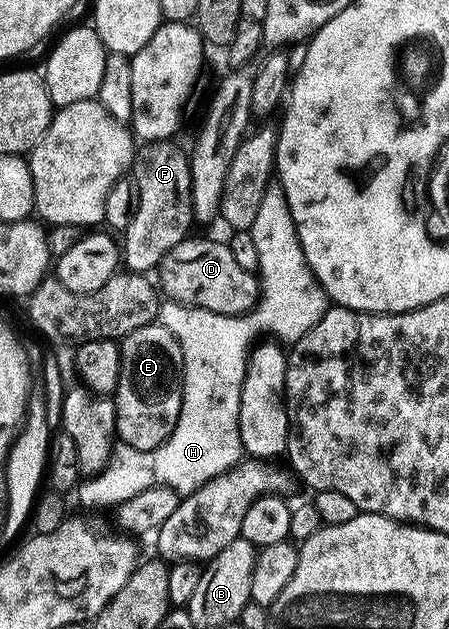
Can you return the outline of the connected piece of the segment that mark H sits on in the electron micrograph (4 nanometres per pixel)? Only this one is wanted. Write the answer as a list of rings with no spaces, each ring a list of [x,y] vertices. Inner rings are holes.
[[[270,183],[263,191],[263,203],[259,203],[251,232],[259,250],[261,298],[257,300],[256,307],[249,313],[232,317],[206,309],[193,309],[168,299],[160,302],[157,321],[167,327],[171,335],[175,335],[183,351],[185,386],[179,419],[173,434],[159,447],[146,453],[130,445],[114,444],[103,471],[94,477],[84,478],[75,490],[77,501],[83,508],[112,510],[139,495],[139,491],[147,491],[147,487],[156,485],[171,487],[182,495],[194,493],[203,487],[203,483],[226,473],[242,460],[237,420],[241,384],[251,346],[262,335],[281,343],[299,340],[319,323],[319,319],[323,319],[325,310],[331,305],[329,296],[307,263],[307,255],[303,255],[303,247],[295,231],[295,219],[291,219],[291,207],[287,207],[287,195],[280,183]]]

